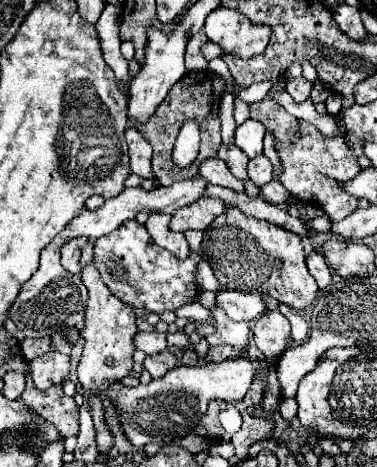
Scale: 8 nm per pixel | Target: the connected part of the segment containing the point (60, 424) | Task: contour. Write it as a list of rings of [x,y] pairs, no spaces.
[[[30,373],[26,375],[26,389],[20,395],[24,403],[34,409],[40,417],[50,421],[62,437],[74,437],[78,435],[78,405],[74,397],[68,397],[60,387],[38,391],[32,385]]]

